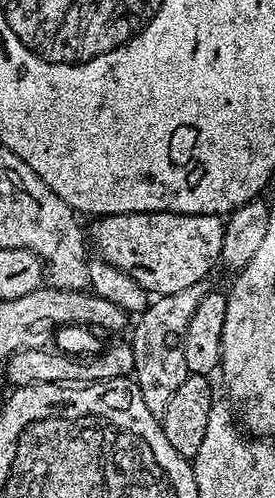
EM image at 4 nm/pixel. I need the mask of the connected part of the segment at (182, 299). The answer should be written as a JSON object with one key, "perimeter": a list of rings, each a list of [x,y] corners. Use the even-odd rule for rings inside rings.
{"perimeter":[[[204,283],[187,286],[187,290],[175,290],[175,294],[157,296],[144,312],[136,317],[137,325],[133,328],[131,343],[133,346],[132,379],[139,386],[139,394],[143,394],[143,403],[151,414],[160,417],[167,410],[167,402],[183,386],[185,379],[191,375],[187,370],[187,362],[183,362],[183,342],[181,335],[187,330],[187,322],[191,322],[191,314],[195,314],[197,301],[204,298],[207,288]]]}

